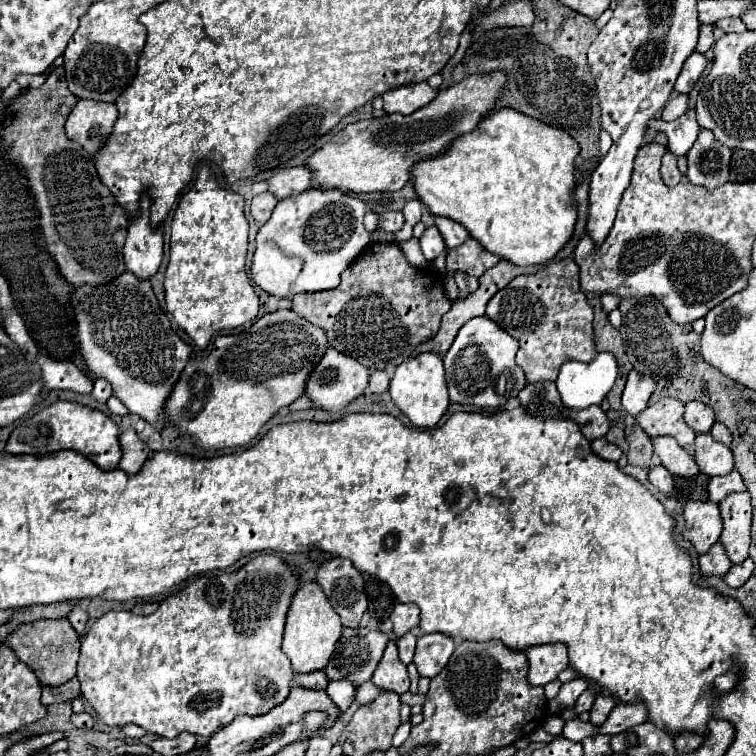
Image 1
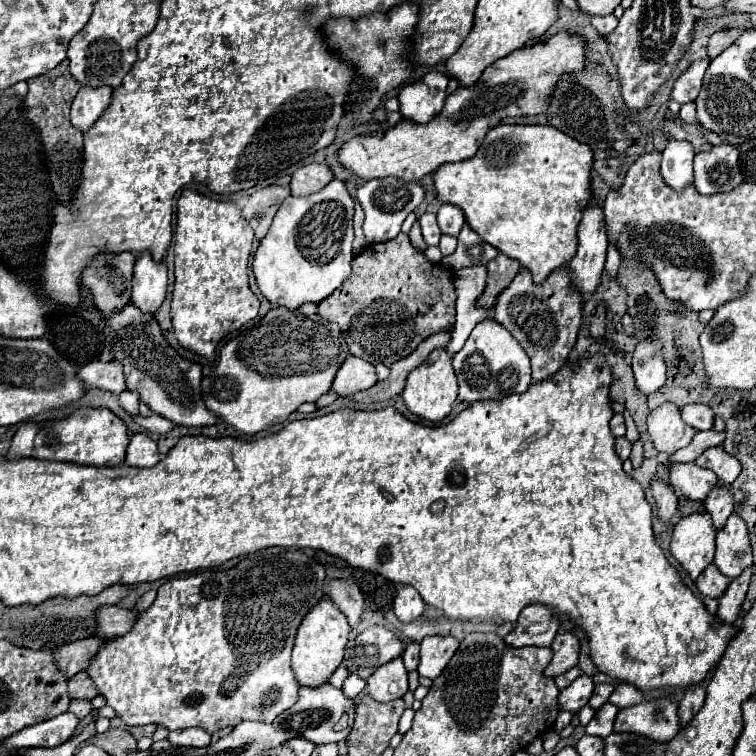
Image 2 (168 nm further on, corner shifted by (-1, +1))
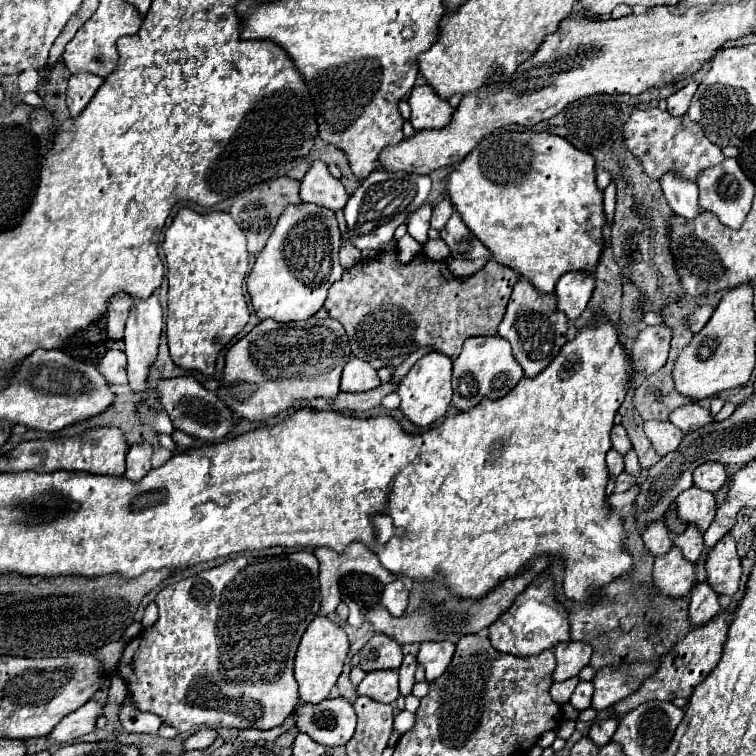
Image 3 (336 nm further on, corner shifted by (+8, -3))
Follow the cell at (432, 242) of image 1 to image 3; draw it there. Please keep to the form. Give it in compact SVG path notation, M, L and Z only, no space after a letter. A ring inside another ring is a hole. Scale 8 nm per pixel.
M424 204L420 206L408 220L408 234L420 242L426 244L428 242L428 228L430 228L430 214L432 214L432 206Z

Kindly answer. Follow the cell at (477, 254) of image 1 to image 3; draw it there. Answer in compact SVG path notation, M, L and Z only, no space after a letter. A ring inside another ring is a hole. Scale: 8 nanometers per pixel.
M458 212L452 214L452 218L444 226L444 230L440 232L440 238L446 242L446 246L450 248L450 254L454 258L462 256L468 260L478 260L478 258L490 256L490 250L466 228L466 224L462 222Z

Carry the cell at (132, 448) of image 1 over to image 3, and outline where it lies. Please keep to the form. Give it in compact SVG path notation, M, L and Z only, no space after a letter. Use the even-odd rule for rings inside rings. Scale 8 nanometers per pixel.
M142 442L142 444L134 444L130 446L128 454L126 454L126 478L130 478L132 482L138 482L146 476L146 472L150 470L150 456L152 456L152 446Z

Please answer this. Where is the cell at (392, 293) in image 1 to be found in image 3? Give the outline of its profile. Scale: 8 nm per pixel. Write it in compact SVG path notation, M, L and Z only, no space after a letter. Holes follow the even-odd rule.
M392 246L388 250L378 252L376 260L362 260L348 268L342 278L330 286L324 308L328 310L330 318L336 318L344 326L350 338L350 350L356 358L370 362L376 370L384 366L396 368L406 360L408 354L412 354L420 346L430 344L442 354L456 358L468 336L494 336L498 324L502 322L508 298L512 294L512 286L516 282L516 272L498 264L496 260L488 260L486 266L470 278L456 278L444 262L414 258L412 262L402 264L398 260L396 246Z

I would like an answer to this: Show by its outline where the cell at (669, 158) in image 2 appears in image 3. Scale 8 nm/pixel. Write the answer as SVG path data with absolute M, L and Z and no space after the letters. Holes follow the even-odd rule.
M668 170L668 174L660 178L660 186L670 208L676 214L694 218L702 212L702 208L698 206L698 186L694 182L688 182L686 178L680 178L680 174L672 174L672 170Z

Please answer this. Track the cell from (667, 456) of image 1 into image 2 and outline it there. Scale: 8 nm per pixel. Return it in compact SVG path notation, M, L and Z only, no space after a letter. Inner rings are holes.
M677 464L669 470L669 482L673 484L673 490L689 500L705 500L707 494L721 486L719 478L705 468L699 468L695 464Z

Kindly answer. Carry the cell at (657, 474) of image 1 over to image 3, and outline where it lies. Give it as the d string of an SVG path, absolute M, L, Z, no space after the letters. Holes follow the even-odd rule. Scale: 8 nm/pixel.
M660 520L660 522L650 522L650 524L646 526L644 534L642 534L642 540L644 540L646 548L648 548L652 554L656 554L656 556L666 554L666 552L670 550L670 546L672 546L672 540L670 540L670 538L672 538L672 536L670 536L670 530L666 528L664 520Z

